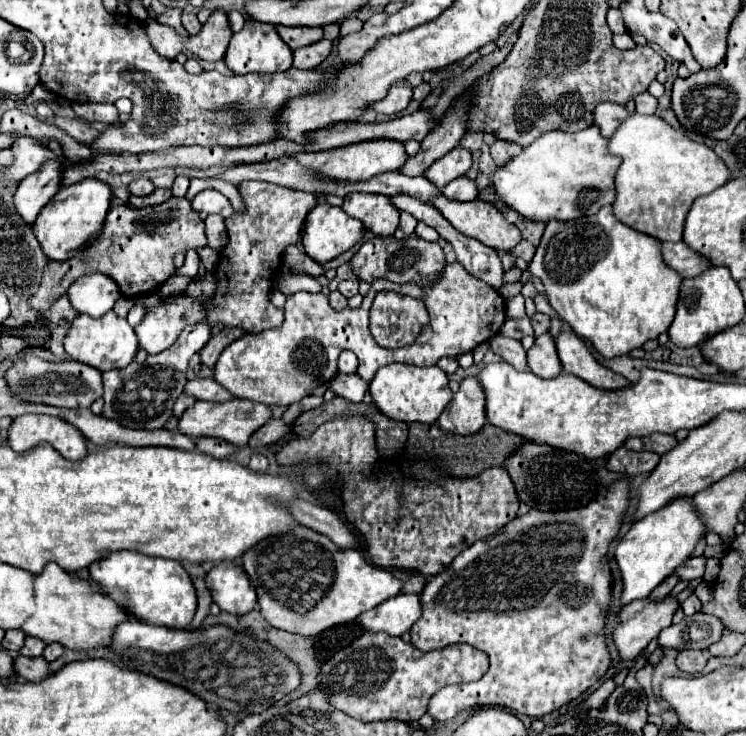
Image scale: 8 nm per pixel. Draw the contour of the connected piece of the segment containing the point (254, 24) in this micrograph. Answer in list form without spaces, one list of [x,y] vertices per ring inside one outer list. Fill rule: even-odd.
[[[247,21],[239,33],[233,33],[233,39],[227,47],[225,63],[237,75],[277,73],[277,71],[285,71],[291,67],[291,57],[293,57],[293,51],[289,47],[285,47],[285,43],[281,43],[273,25],[265,25],[259,21]]]

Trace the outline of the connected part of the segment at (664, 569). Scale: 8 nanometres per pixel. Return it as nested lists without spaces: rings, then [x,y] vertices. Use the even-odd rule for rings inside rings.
[[[681,497],[669,507],[661,507],[651,515],[645,515],[641,521],[635,521],[629,533],[621,539],[615,549],[615,559],[623,575],[623,597],[621,603],[627,605],[633,599],[645,599],[649,593],[671,575],[685,559],[691,557],[699,539],[707,533],[701,515],[695,511],[691,497]]]

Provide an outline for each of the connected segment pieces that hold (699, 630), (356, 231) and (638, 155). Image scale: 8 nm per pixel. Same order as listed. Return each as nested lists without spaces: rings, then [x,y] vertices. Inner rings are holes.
[[[695,613],[685,617],[679,625],[671,625],[661,631],[659,645],[671,649],[707,649],[723,635],[723,621],[707,613]]]
[[[317,203],[303,225],[305,253],[321,265],[349,251],[361,237],[363,223],[329,203]]]
[[[637,113],[637,115],[629,117],[609,139],[609,153],[619,155],[623,159],[623,163],[617,171],[617,177],[615,177],[615,187],[617,187],[617,199],[613,203],[615,217],[621,223],[625,223],[641,233],[647,233],[659,241],[681,241],[685,217],[687,217],[693,201],[701,195],[715,191],[717,187],[721,187],[729,181],[727,165],[707,145],[691,141],[683,131],[673,129],[669,123],[665,123],[657,115],[639,115]]]

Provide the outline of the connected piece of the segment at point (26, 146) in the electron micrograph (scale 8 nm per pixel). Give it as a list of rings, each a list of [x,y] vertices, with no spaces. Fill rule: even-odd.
[[[19,137],[11,149],[15,153],[15,161],[13,161],[13,165],[9,165],[3,171],[3,177],[7,181],[15,181],[15,183],[25,179],[33,171],[39,171],[47,159],[53,159],[53,153],[49,151],[49,147],[43,143],[37,143],[31,137],[27,137],[27,139]]]

